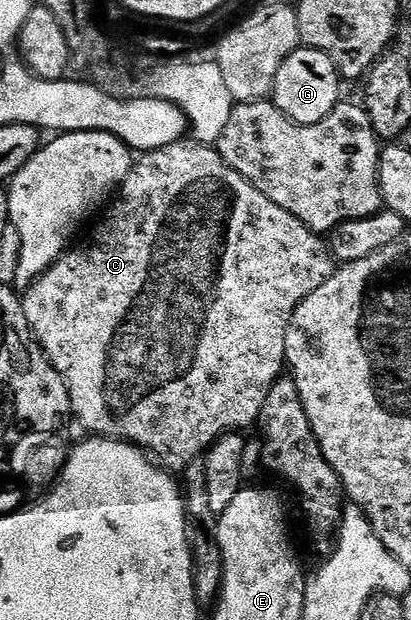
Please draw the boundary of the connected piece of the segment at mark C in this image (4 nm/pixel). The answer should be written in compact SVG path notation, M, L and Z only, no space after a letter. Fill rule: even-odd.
M196 141L172 143L163 149L144 152L134 162L133 168L129 170L129 176L122 181L115 198L104 208L103 214L105 216L94 225L93 232L89 235L89 240L82 247L77 247L78 245L70 246L69 250L64 255L60 255L31 286L24 288L21 300L23 313L27 313L29 327L37 338L37 343L45 350L49 363L65 378L75 419L78 419L89 430L89 433L92 433L94 436L120 439L123 443L131 443L133 446L141 448L142 451L152 456L164 470L170 473L181 473L184 472L185 468L191 466L192 463L198 462L205 452L208 451L209 446L220 435L244 432L246 430L244 427L249 427L252 423L254 426L260 420L261 410L267 401L267 393L271 393L271 389L276 385L278 379L282 378L283 372L287 367L285 361L285 342L287 341L289 322L292 321L295 309L301 302L311 293L315 293L315 289L319 289L319 285L323 285L323 281L327 281L333 276L335 270L333 253L329 249L328 242L318 232L307 229L307 225L303 225L303 221L299 221L291 213L287 213L287 209L279 209L279 205L275 205L275 201L271 201L271 197L259 193L259 189L255 189L255 185L251 185L251 181L247 181L242 175L235 173L235 169L231 169L231 165L227 165L227 161L223 161L223 157L217 152L216 146Z

